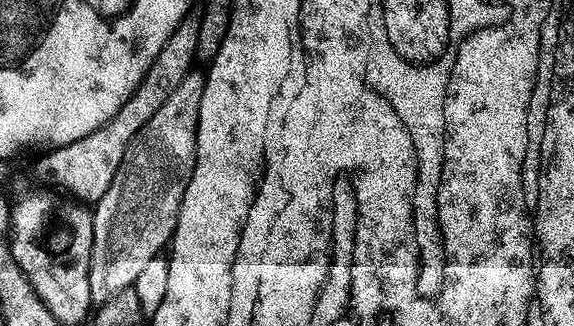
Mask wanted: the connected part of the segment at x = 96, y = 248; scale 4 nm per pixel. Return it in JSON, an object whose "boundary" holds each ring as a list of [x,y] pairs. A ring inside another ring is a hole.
{"boundary":[[[188,84],[182,85],[173,91],[173,94],[167,96],[167,100],[163,101],[163,106],[146,122],[145,127],[139,128],[135,132],[135,136],[131,141],[127,142],[125,151],[121,161],[119,161],[118,170],[114,174],[114,179],[108,185],[107,190],[92,207],[93,215],[93,247],[91,248],[91,256],[89,257],[89,283],[91,284],[91,296],[94,303],[100,304],[106,302],[115,296],[115,292],[119,292],[127,286],[132,286],[139,272],[146,267],[147,262],[153,257],[160,255],[173,241],[173,233],[177,227],[177,213],[181,207],[181,201],[185,195],[187,184],[193,175],[193,165],[195,164],[195,156],[197,155],[197,103],[199,101],[195,90],[192,90]]]}

